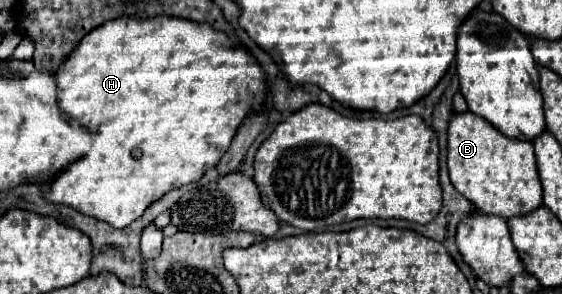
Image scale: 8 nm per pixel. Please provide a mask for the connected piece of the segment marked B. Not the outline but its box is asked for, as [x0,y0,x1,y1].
[447,114,541,218]

